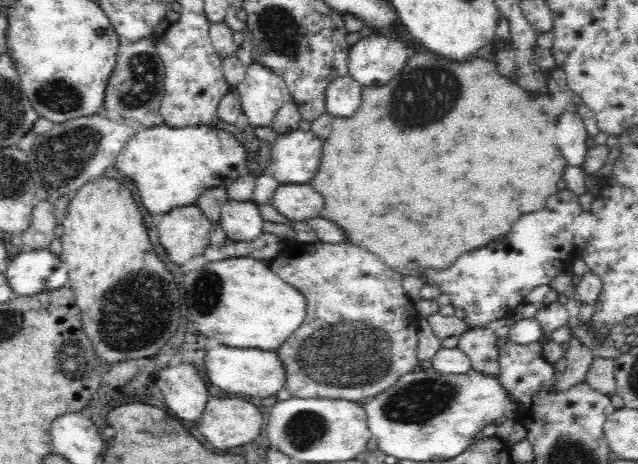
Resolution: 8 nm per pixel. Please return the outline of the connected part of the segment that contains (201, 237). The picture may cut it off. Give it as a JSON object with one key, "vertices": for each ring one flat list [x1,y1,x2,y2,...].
{"vertices":[[195,204,174,208,158,222,160,244,168,258,181,267,193,258,204,256,209,246,211,225]]}

